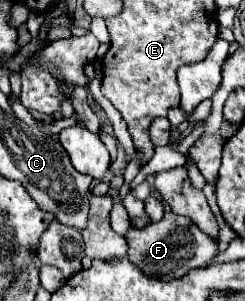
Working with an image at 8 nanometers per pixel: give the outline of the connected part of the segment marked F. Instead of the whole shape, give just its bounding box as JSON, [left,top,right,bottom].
[126,210,218,280]

